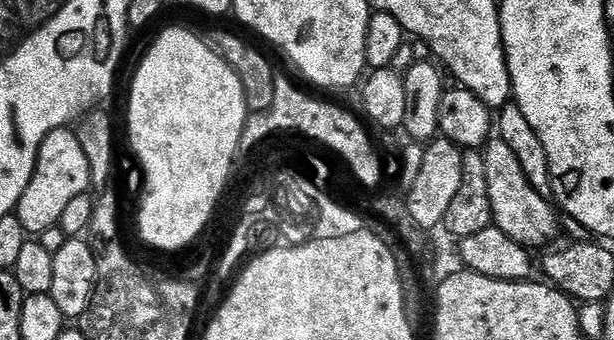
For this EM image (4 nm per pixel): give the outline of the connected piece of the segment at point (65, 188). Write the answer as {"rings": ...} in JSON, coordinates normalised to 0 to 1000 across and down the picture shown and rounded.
{"rings":[[[114,376],[88,379],[64,426],[64,453],[57,471],[57,500],[47,526],[47,550],[41,550],[41,574],[34,574],[28,632],[34,656],[44,671],[46,688],[62,691],[72,685],[80,668],[94,662],[99,632],[106,624],[106,606],[116,588],[125,585],[125,574],[143,565],[148,556],[148,521],[145,471],[127,421],[127,397]]]}

